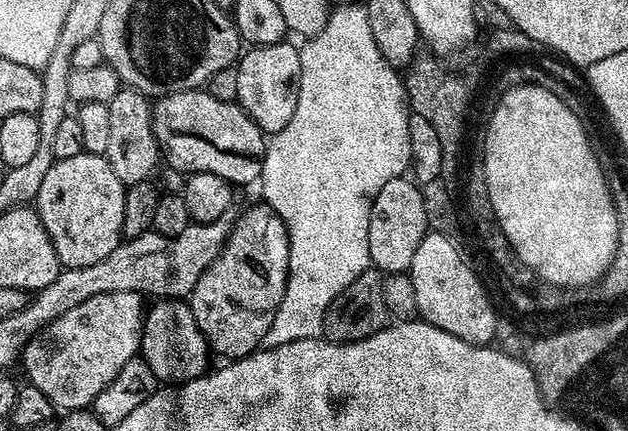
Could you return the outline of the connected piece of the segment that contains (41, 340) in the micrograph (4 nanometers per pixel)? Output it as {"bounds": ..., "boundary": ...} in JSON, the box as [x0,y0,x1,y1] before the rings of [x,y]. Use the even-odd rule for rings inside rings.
{"bounds":[19,291,146,412],"boundary":[[[134,291],[99,293],[99,297],[87,297],[87,301],[75,305],[75,309],[67,309],[63,317],[55,317],[44,329],[38,331],[22,351],[19,363],[25,366],[28,386],[39,389],[39,393],[43,393],[43,397],[47,397],[47,401],[51,401],[58,412],[92,408],[95,397],[107,389],[115,373],[119,373],[127,361],[138,358],[146,310],[146,300]]]}

